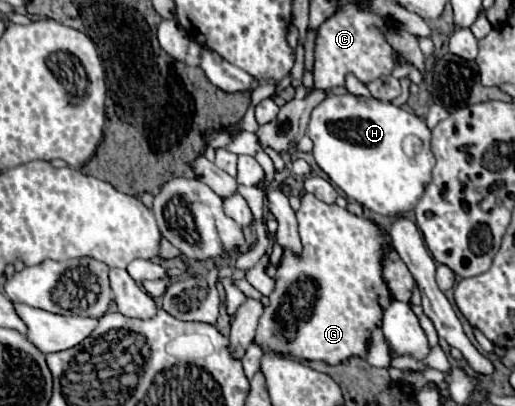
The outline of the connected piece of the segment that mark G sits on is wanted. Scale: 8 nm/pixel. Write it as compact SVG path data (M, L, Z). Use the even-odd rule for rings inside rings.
M313 194L301 198L301 208L297 212L299 236L303 242L303 254L297 258L291 252L283 252L283 260L277 268L277 286L269 296L269 306L265 306L259 318L259 328L255 342L259 342L269 352L289 352L307 360L321 360L327 364L339 364L341 360L357 354L365 356L367 334L381 324L383 310L391 302L391 292L381 276L381 260L385 254L385 238L381 238L377 224L359 218L337 204L325 204Z

